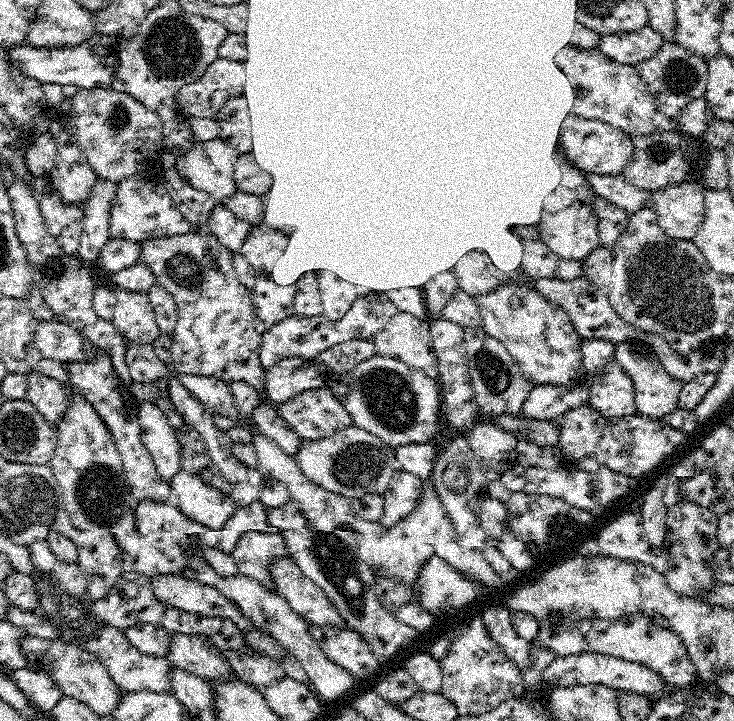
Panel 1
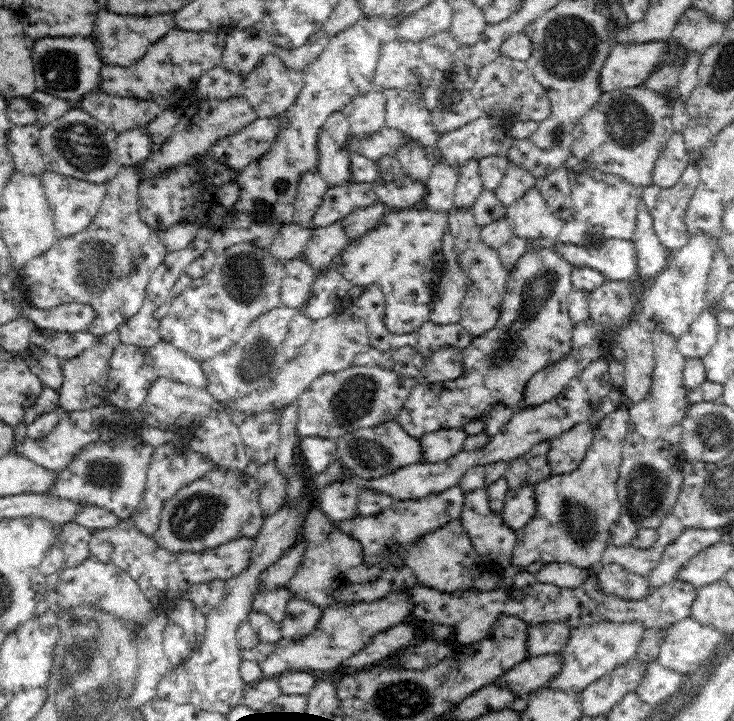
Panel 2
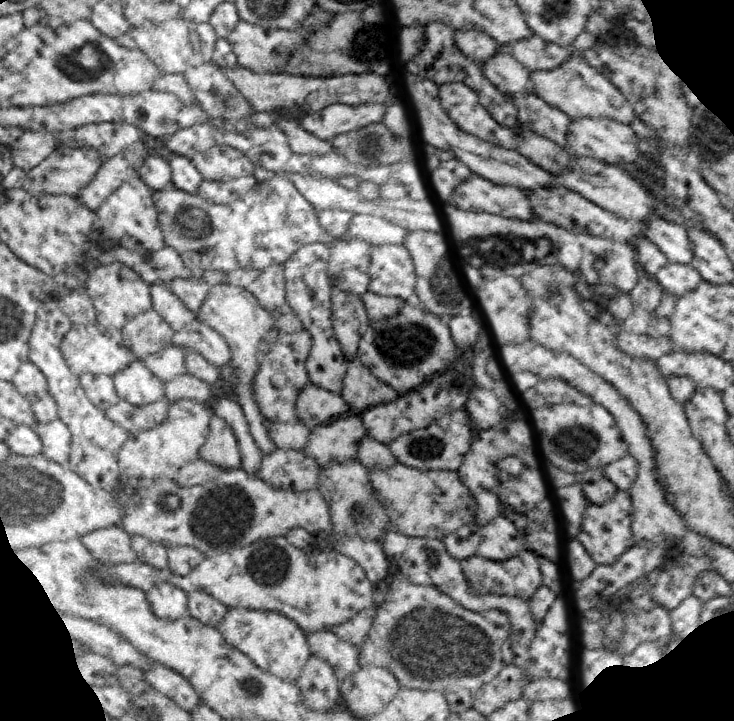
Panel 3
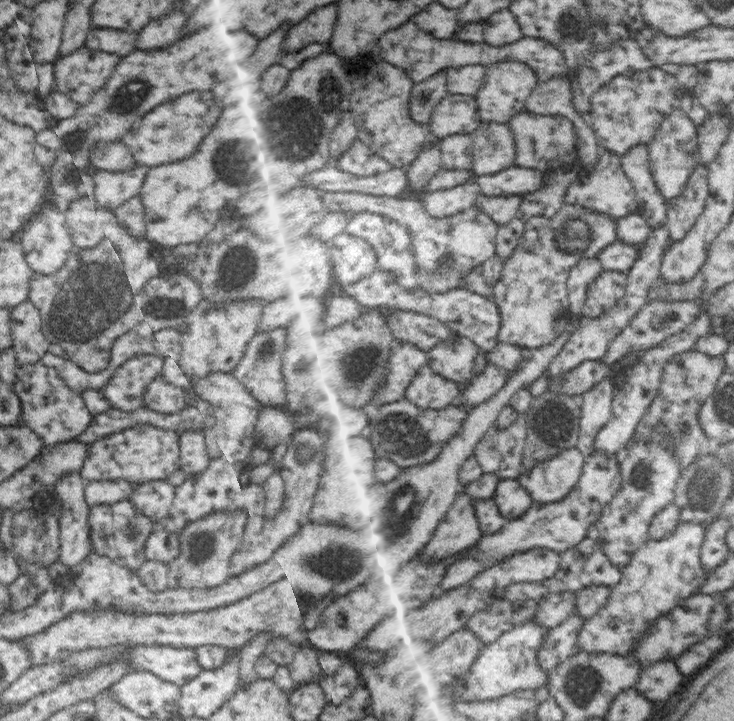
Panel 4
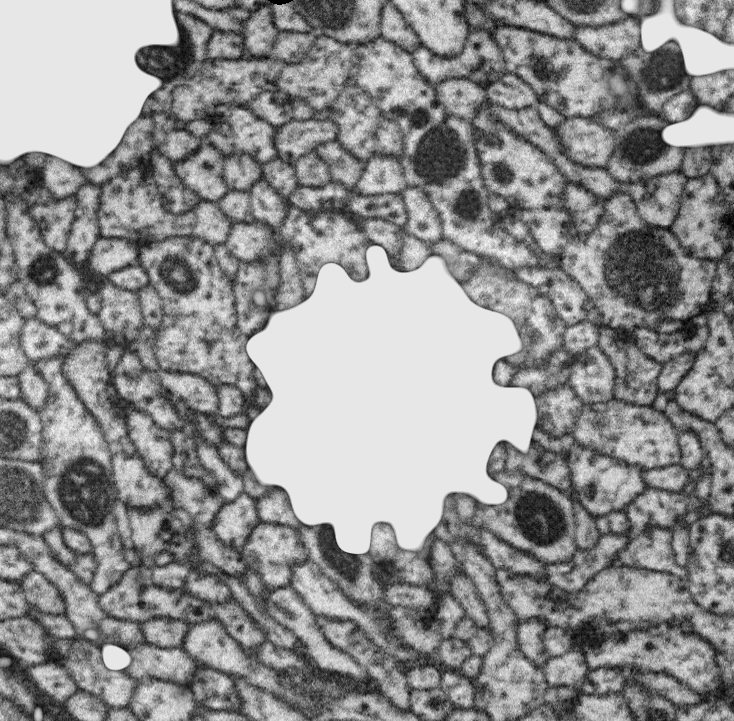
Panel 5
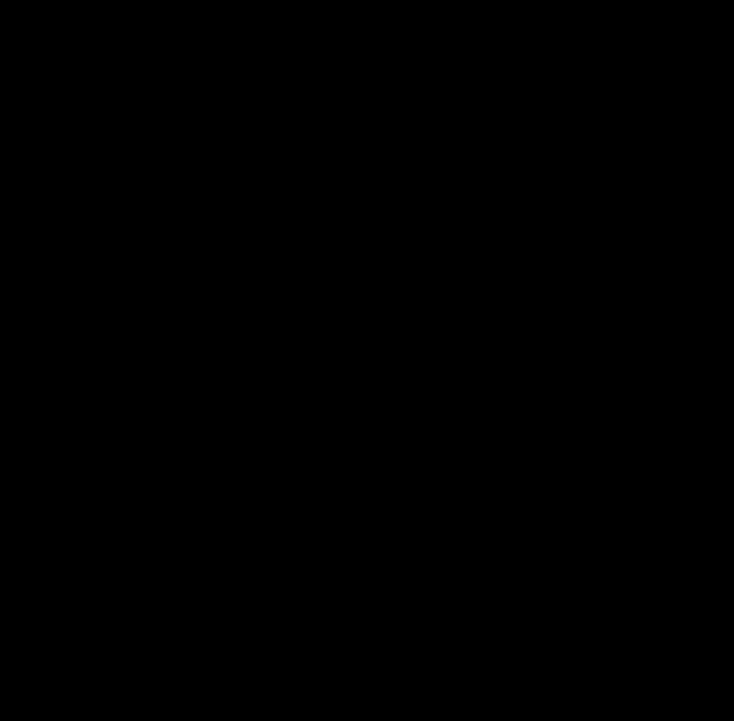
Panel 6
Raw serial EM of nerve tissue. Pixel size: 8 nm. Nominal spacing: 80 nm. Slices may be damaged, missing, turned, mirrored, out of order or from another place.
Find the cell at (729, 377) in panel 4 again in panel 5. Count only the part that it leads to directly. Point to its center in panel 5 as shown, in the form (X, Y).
(12, 430)

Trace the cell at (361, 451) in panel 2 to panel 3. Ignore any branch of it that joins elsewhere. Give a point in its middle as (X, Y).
(449, 282)

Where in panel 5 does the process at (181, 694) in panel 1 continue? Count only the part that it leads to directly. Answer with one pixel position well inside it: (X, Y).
(215, 690)

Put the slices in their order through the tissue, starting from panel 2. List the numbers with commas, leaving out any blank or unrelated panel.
2, 5, 1, 3, 4

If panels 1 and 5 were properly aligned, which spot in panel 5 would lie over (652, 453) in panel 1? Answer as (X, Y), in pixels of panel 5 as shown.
(624, 436)

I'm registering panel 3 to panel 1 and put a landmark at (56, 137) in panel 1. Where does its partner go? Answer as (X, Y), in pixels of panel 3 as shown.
(25, 179)

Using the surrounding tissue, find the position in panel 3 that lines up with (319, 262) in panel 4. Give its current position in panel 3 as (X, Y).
(328, 429)

